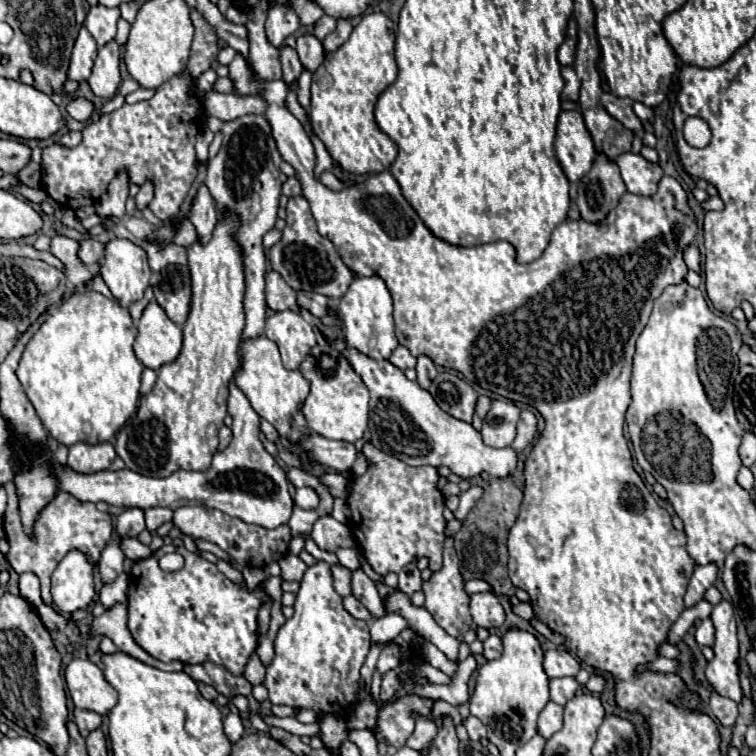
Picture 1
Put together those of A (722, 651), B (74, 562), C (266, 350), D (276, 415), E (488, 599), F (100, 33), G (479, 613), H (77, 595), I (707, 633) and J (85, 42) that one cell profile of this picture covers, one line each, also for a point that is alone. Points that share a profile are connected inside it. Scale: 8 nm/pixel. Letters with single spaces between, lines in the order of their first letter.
A
B H
C D
E G
F
I
J

